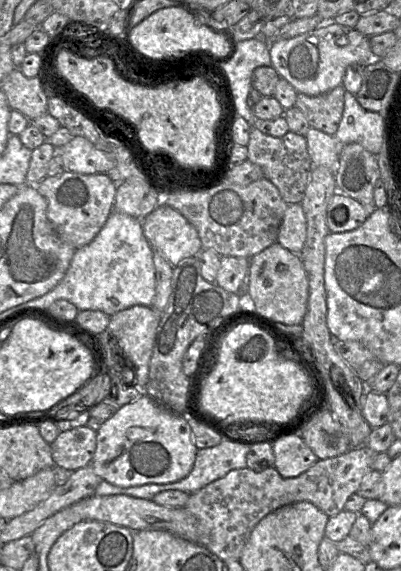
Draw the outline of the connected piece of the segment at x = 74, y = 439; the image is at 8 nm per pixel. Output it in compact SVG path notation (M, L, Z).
M88 426L60 432L50 444L54 465L72 472L90 465L96 450L96 435Z

